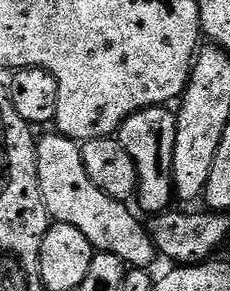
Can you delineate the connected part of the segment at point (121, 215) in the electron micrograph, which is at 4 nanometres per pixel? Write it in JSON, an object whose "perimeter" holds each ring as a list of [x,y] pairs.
{"perimeter":[[[51,131],[47,137],[39,136],[36,144],[40,195],[51,222],[68,223],[68,227],[76,227],[76,231],[81,231],[97,252],[111,253],[125,261],[127,266],[149,270],[154,257],[159,256],[150,238],[149,228],[134,218],[135,210],[130,210],[131,206],[127,202],[104,195],[104,191],[100,191],[100,187],[88,179],[88,171],[84,171],[81,144],[57,131]]]}

